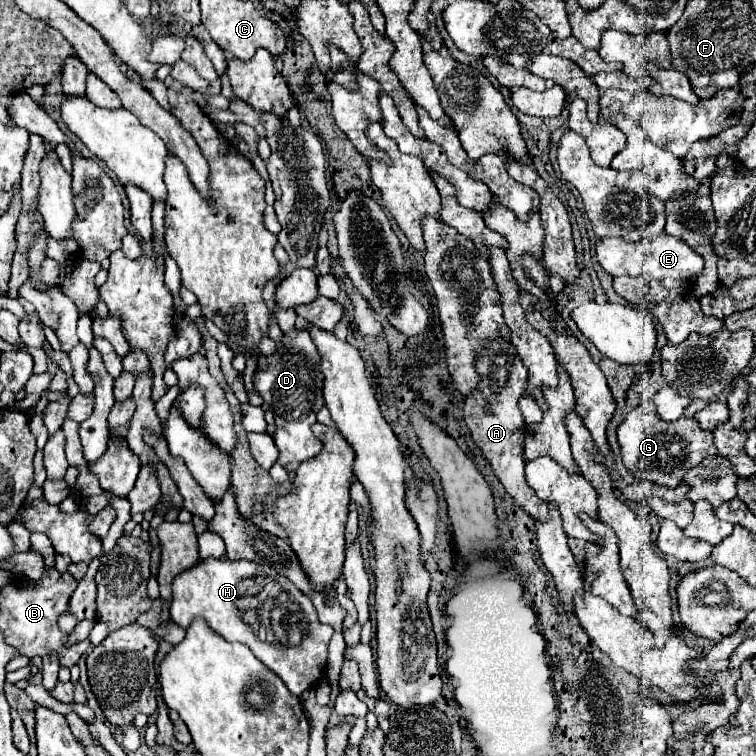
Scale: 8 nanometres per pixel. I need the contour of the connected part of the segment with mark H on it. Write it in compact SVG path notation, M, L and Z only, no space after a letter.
M226 557L200 559L194 567L186 569L182 575L174 577L170 617L182 629L188 629L188 625L196 617L202 617L216 633L224 635L224 639L248 645L252 649L252 653L256 657L260 657L260 661L266 667L270 667L296 697L300 697L308 689L314 689L318 685L318 681L322 679L324 669L326 669L328 643L334 633L332 627L324 627L318 621L318 615L316 615L316 609L314 609L310 597L304 595L300 589L296 589L280 573L276 573L276 569L262 567L254 561L244 561L244 559L230 561Z

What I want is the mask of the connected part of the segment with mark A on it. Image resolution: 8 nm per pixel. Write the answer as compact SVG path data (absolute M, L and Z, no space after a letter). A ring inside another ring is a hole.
M492 341L486 349L480 351L476 369L480 371L480 387L476 395L470 395L464 403L464 421L468 431L472 433L474 443L482 449L484 457L490 461L496 477L504 485L504 489L514 497L514 501L534 519L534 521L546 521L548 519L548 505L540 503L536 495L532 495L532 487L526 483L524 475L524 419L518 407L518 399L524 393L526 383L526 367L520 363L520 357L516 355L516 349L510 341ZM484 409L490 409L490 413L484 413Z

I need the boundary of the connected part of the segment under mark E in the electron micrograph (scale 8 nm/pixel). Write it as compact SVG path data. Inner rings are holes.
M658 235L658 237L644 237L642 241L628 243L624 239L600 239L596 245L598 263L612 275L650 275L658 281L664 281L666 289L672 287L686 287L690 289L692 283L696 283L698 275L704 269L704 259L692 251L682 239L676 239L672 235Z

